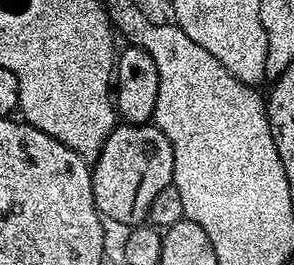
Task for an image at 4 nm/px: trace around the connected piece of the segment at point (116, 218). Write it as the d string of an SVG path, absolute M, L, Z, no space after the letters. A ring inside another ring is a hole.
M116 123L99 147L91 168L93 202L104 221L139 226L148 219L154 198L173 184L173 146L154 123Z

